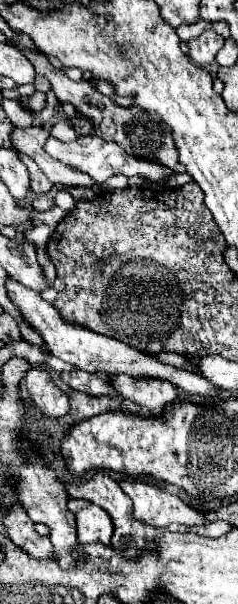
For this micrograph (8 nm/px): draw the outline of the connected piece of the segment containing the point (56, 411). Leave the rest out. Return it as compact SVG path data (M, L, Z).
M29 369L25 373L25 387L37 405L37 409L47 417L61 417L69 411L69 397L61 391L45 369Z

